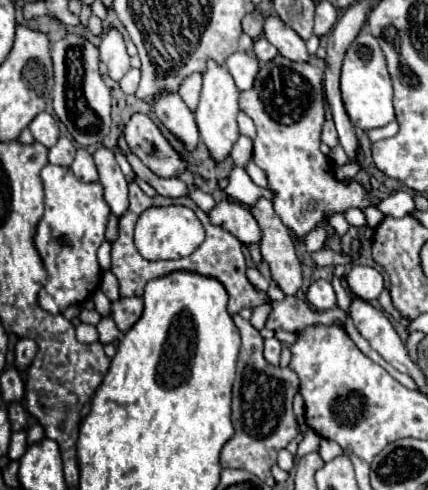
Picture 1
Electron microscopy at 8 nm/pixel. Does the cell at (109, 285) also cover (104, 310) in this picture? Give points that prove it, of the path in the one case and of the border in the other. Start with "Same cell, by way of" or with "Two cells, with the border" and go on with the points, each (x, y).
Two cells, with the border (99, 288), (104, 292), (104, 295), (106, 295), (106, 297), (108, 297), (108, 299), (112, 302)

